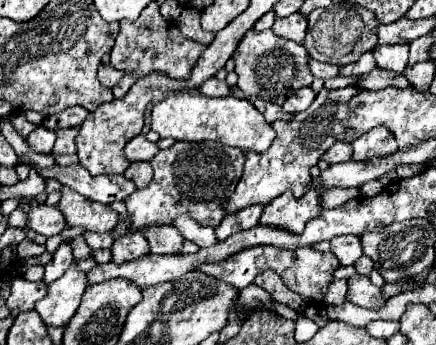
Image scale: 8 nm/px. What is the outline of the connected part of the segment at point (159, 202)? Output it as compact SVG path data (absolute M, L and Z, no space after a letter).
M176 142L168 150L160 150L150 164L154 168L152 182L126 198L130 222L120 220L116 230L106 234L86 232L84 238L92 250L110 248L112 236L122 236L128 230L138 232L154 224L170 224L178 214L190 214L198 224L216 228L224 218L222 204L230 198L242 176L244 152L220 142Z

